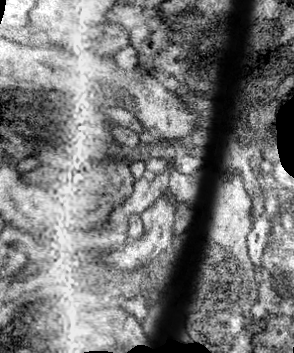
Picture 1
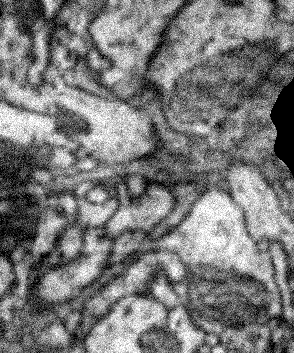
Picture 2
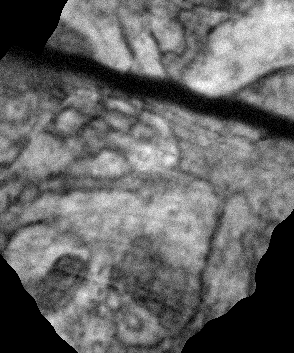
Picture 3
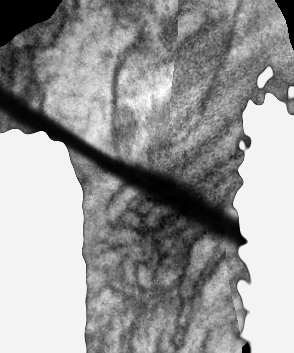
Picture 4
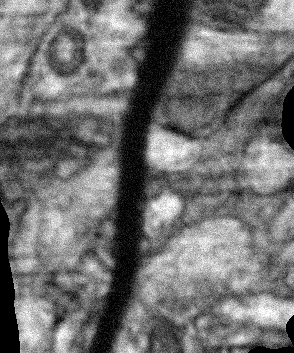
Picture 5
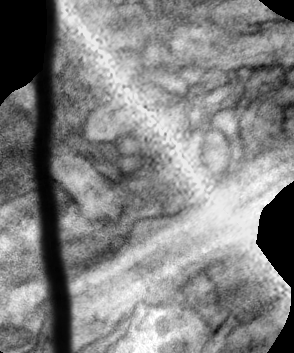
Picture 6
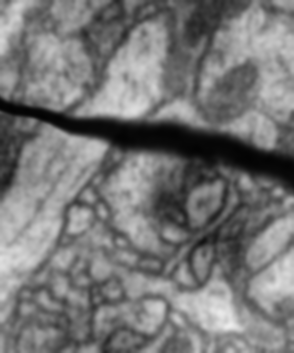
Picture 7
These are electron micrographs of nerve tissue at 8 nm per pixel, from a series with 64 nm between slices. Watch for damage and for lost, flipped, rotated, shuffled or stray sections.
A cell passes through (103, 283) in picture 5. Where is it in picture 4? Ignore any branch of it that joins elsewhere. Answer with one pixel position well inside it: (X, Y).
(91, 320)

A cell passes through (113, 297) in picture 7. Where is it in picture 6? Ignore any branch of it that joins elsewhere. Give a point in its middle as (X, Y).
(210, 79)

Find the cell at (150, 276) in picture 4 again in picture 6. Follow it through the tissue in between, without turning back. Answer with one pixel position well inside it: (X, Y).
(216, 151)

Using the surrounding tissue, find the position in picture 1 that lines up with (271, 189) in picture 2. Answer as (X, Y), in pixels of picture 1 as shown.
(249, 176)

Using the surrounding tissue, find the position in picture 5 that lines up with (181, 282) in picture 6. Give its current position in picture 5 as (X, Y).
(106, 125)

